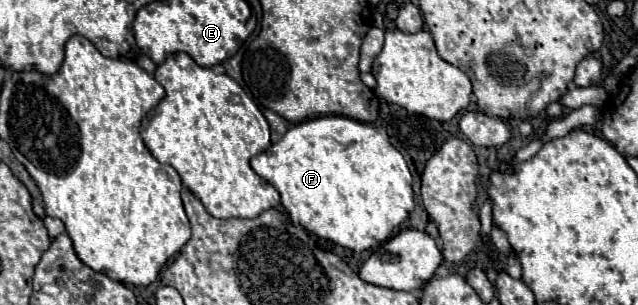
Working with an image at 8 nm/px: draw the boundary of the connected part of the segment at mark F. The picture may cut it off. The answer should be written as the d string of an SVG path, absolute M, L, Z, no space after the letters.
M329 115L329 117L315 117L315 119L309 119L309 121L303 121L303 123L297 123L293 125L277 143L273 143L267 151L259 153L253 157L251 161L251 167L253 171L263 177L265 181L269 181L281 195L281 203L285 207L285 211L289 213L289 218L293 223L305 227L307 231L323 237L323 239L329 239L345 249L351 249L351 251L365 251L365 249L371 249L371 247L377 247L381 243L385 243L389 237L393 237L393 233L399 229L399 225L409 217L409 213L413 211L415 203L413 203L413 189L411 189L411 173L409 173L409 167L403 159L403 155L389 143L389 137L385 133L385 129L381 127L373 127L369 123L361 123L361 121L355 121L355 119L349 119L349 117L341 117L341 115Z

